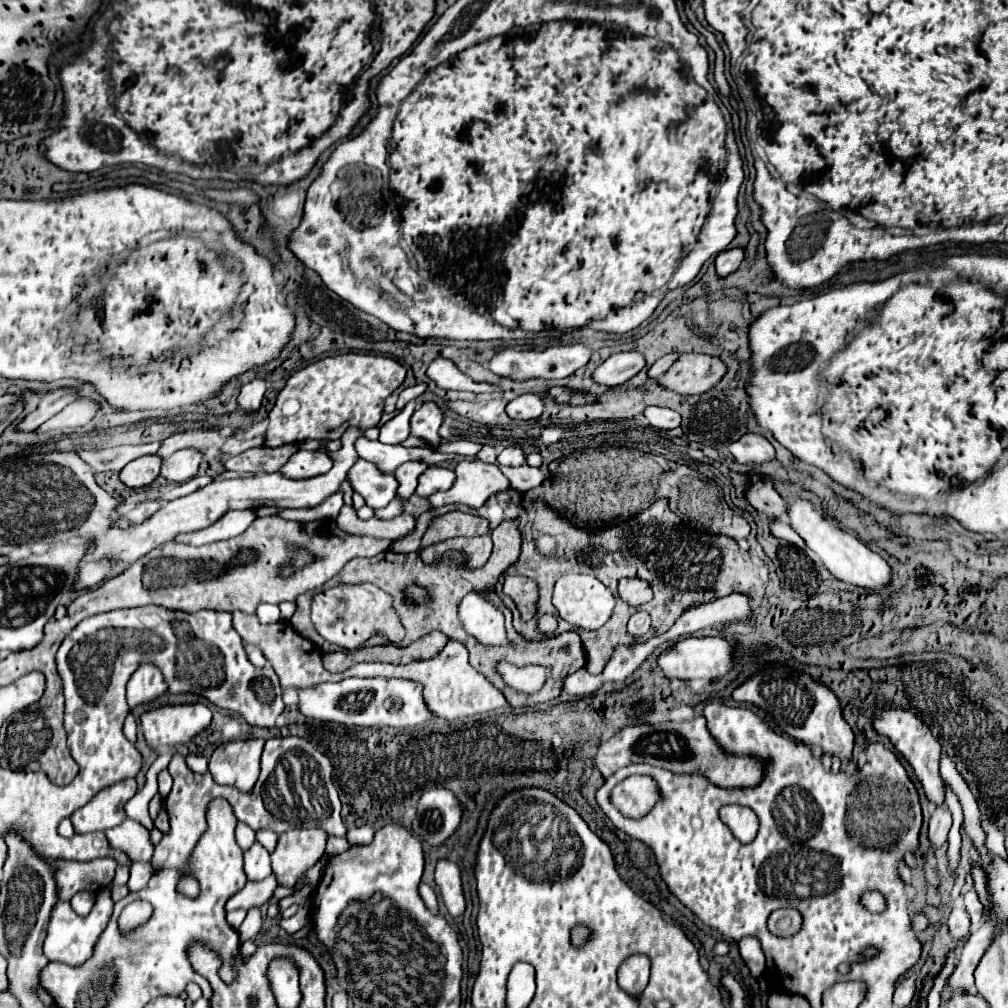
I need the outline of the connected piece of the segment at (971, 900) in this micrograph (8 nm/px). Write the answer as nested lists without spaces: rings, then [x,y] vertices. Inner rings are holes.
[[[969,890],[965,894],[965,910],[967,910],[973,926],[979,926],[983,922],[983,904],[979,902],[979,896],[975,894],[975,890]]]

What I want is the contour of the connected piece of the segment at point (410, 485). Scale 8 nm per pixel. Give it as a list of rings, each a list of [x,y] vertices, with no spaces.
[[[405,462],[403,466],[399,466],[395,470],[395,480],[399,484],[395,496],[401,498],[401,500],[407,500],[415,492],[417,478],[419,478],[419,474],[423,470],[425,470],[425,464],[423,462]]]

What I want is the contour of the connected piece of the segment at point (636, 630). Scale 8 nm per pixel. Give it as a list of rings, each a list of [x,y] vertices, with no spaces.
[[[637,611],[630,618],[627,625],[627,630],[631,636],[642,636],[648,632],[650,626],[650,615],[646,611]]]

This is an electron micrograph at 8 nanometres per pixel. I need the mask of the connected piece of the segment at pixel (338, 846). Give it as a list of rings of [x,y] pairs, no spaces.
[[[329,836],[325,856],[327,856],[327,858],[331,858],[331,856],[335,856],[335,854],[341,854],[341,852],[343,852],[343,850],[347,850],[347,848],[351,848],[351,846],[349,846],[349,842],[347,842],[345,838],[333,838],[333,836]]]

